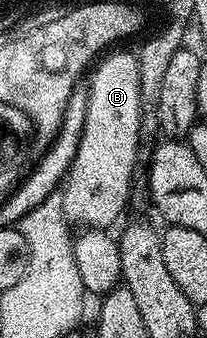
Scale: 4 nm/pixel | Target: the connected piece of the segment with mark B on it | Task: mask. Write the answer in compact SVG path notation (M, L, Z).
M133 53L109 54L93 67L94 75L93 70L89 75L90 99L83 134L60 190L64 216L74 228L110 228L130 198L130 180L138 154L138 128L144 105L142 85L138 59Z

